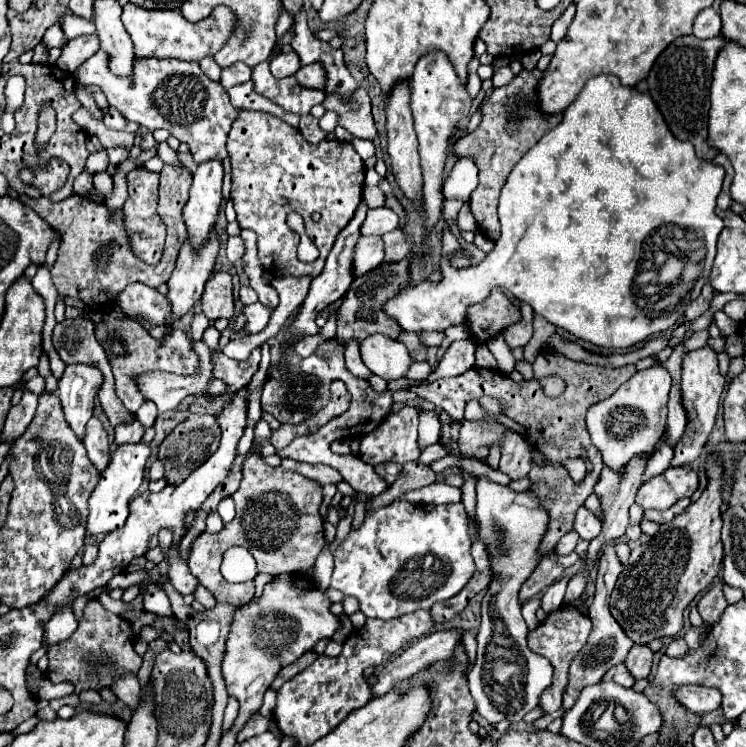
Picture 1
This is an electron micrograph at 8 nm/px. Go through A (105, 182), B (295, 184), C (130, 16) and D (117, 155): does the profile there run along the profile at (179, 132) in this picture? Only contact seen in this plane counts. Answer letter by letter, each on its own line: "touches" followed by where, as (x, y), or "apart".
A: apart
B: touches (228, 132)
C: touches (167, 56)
D: apart

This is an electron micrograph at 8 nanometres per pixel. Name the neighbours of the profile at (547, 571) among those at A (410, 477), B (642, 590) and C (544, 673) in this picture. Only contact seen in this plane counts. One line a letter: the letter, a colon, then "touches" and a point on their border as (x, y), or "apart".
A: apart
B: apart
C: touches (525, 581)

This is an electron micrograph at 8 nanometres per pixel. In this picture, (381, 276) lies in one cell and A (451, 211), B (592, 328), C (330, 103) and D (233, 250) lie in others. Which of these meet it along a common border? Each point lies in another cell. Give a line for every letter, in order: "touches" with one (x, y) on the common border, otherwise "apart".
A: apart
B: touches (386, 313)
C: apart
D: apart

